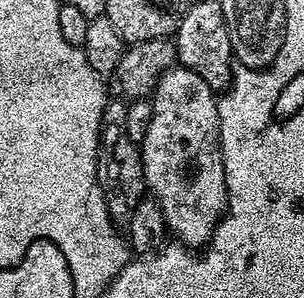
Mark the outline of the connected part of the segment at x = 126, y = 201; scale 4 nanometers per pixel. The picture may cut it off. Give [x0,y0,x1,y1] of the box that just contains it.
[96,101,146,224]

